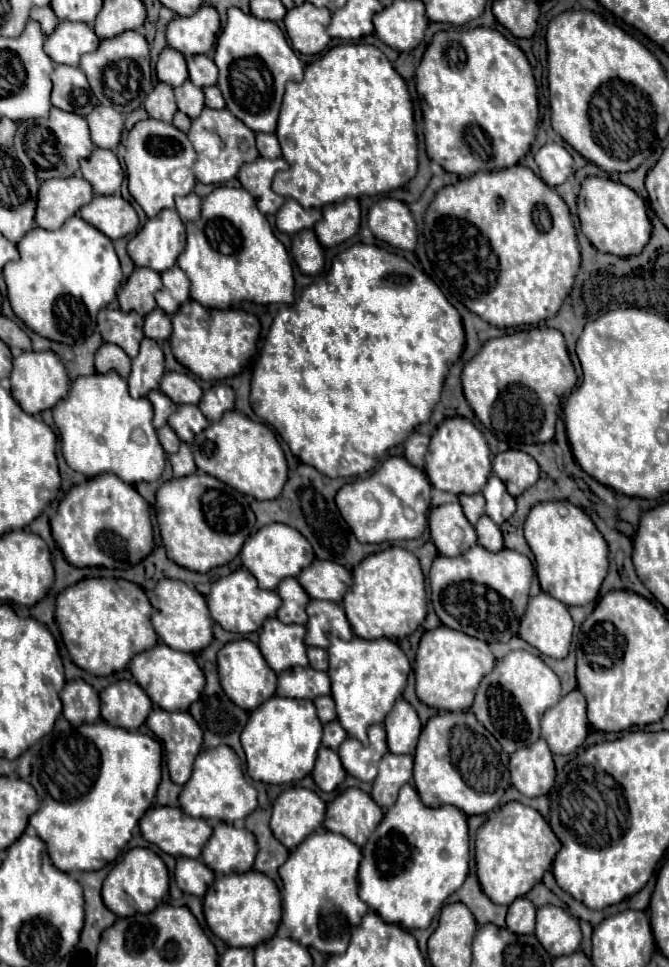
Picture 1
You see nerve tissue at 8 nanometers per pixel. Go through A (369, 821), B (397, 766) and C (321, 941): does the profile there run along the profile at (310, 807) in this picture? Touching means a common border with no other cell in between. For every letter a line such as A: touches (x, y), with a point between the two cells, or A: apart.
A: touches (324, 815)
B: apart
C: touches (305, 838)

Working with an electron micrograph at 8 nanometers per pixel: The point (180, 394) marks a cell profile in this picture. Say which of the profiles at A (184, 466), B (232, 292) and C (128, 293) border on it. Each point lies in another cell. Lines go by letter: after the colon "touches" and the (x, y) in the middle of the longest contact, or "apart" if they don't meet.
A: apart
B: apart
C: apart

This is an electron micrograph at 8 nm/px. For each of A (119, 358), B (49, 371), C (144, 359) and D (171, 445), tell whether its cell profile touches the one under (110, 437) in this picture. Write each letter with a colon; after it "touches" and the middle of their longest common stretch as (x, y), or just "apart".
A: touches (110, 371)
B: touches (64, 397)
C: touches (130, 393)
D: touches (160, 442)

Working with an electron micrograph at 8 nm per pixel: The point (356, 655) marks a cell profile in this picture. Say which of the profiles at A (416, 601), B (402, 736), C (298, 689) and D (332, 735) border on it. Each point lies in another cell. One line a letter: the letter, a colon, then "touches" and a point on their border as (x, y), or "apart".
A: touches (375, 638)
B: touches (391, 710)
C: touches (330, 682)
D: touches (343, 727)

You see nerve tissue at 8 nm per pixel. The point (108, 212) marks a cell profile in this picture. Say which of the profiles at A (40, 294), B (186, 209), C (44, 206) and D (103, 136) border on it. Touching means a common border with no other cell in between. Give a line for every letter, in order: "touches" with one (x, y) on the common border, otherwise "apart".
A: touches (95, 227)
B: apart
C: touches (86, 203)
D: apart

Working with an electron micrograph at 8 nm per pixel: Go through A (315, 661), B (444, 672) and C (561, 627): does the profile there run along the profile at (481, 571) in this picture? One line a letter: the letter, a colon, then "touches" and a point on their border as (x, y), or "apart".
A: apart
B: touches (465, 634)
C: touches (522, 616)

